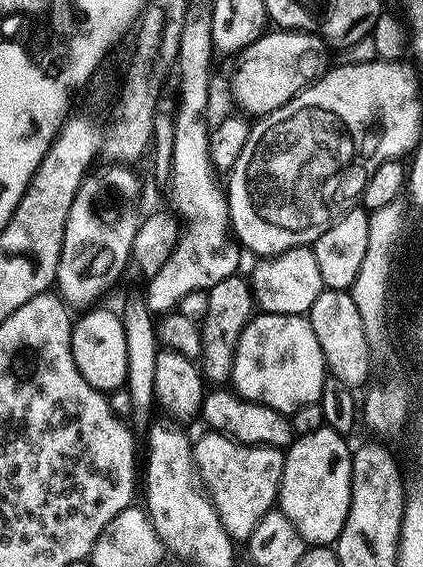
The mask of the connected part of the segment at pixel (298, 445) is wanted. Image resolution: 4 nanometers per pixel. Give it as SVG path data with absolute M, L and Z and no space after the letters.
M326 427L296 436L287 446L279 480L278 512L284 513L311 547L331 547L339 540L351 510L351 455L348 438Z

